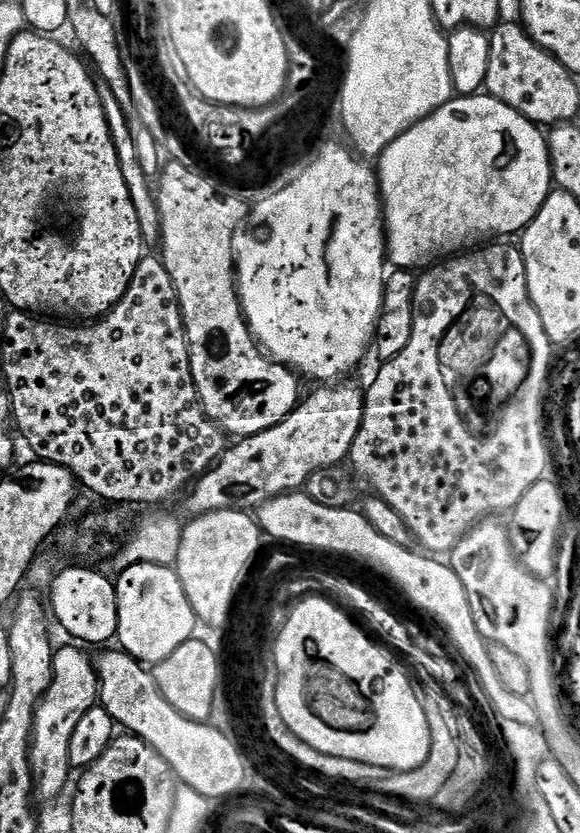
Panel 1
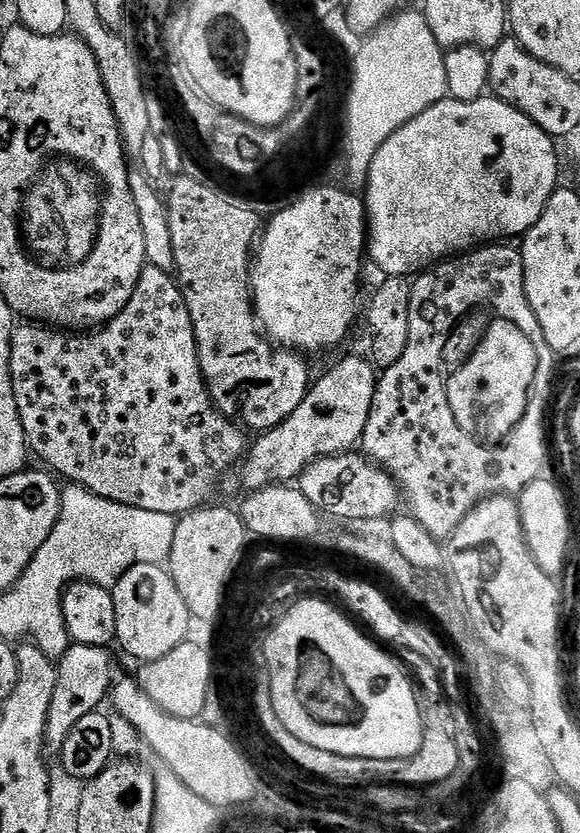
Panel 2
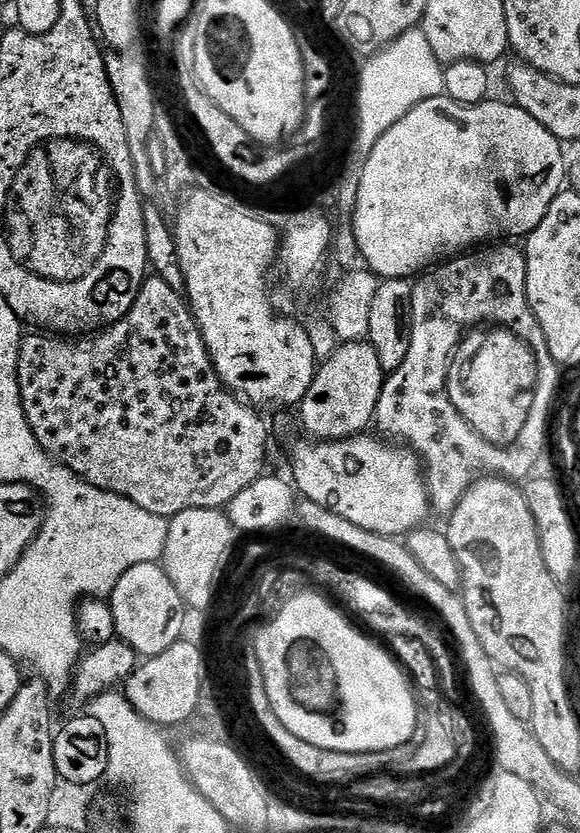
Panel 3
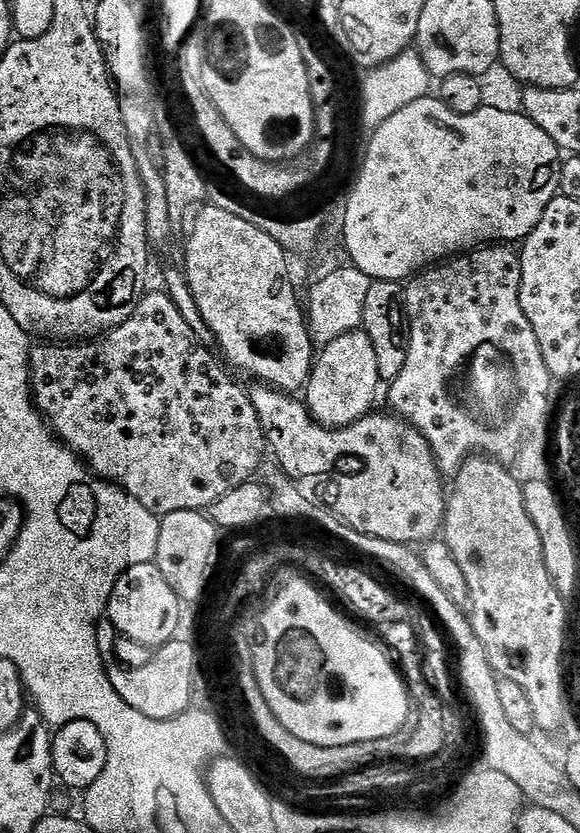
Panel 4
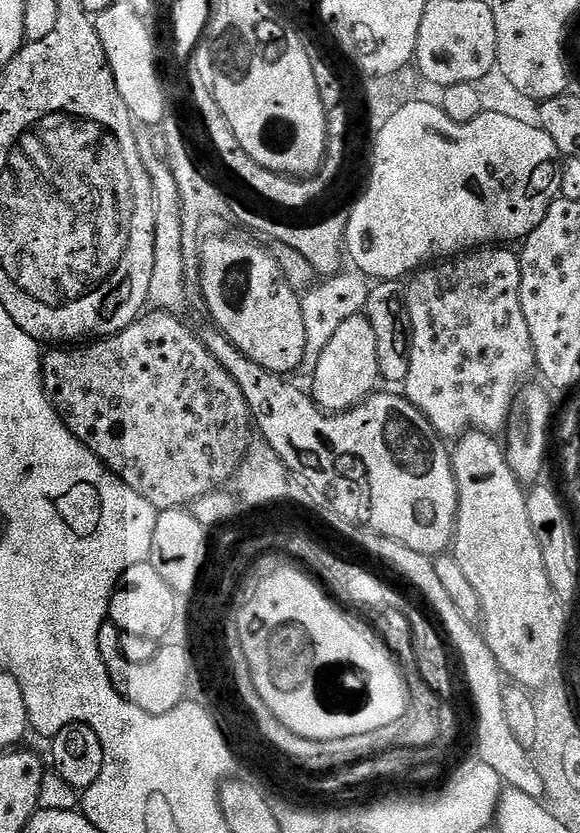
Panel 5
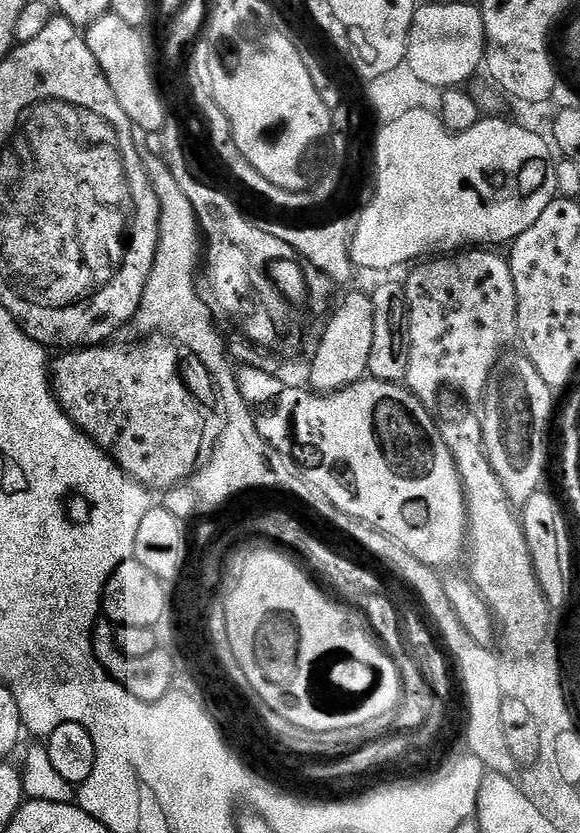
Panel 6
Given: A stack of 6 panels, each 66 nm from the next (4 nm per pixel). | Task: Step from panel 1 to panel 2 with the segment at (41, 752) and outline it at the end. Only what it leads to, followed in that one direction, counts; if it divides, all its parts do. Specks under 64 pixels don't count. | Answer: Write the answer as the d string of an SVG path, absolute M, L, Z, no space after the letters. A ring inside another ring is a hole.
M69 643L62 662L57 663L56 666L54 702L48 711L49 726L44 734L44 743L49 749L59 750L78 720L86 717L89 710L99 709L101 707L99 704L109 699L112 685L118 676L116 664L112 661L110 653L108 648ZM68 696L72 696L73 702L80 708L68 708Z

